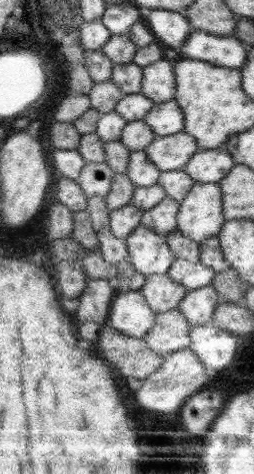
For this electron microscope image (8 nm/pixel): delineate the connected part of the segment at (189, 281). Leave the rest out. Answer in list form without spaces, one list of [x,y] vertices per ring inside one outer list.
[[[175,259],[166,275],[177,284],[182,284],[188,289],[197,289],[210,285],[211,281],[214,280],[216,271],[200,261],[189,262],[185,259]]]

